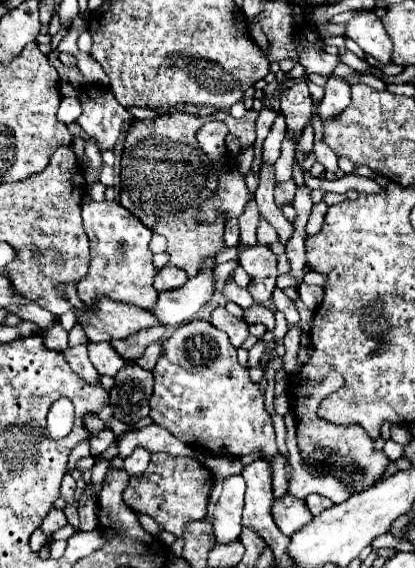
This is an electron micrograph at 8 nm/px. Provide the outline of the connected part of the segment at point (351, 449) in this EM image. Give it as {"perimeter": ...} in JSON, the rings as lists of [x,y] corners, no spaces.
{"perimeter":[[[330,373],[320,385],[310,385],[304,383],[300,377],[298,379],[290,379],[290,391],[288,397],[292,401],[292,413],[296,415],[298,421],[298,447],[300,453],[304,457],[306,465],[314,465],[316,459],[312,457],[312,453],[316,451],[316,447],[328,447],[334,451],[334,455],[328,459],[328,463],[332,465],[332,475],[340,475],[346,483],[354,483],[356,491],[362,491],[364,487],[370,487],[374,483],[376,477],[380,477],[386,469],[386,465],[390,463],[386,459],[386,455],[382,451],[374,449],[374,441],[362,431],[362,427],[348,427],[348,425],[334,425],[326,419],[320,419],[316,415],[316,409],[320,405],[320,401],[330,395],[332,391],[336,391],[338,387],[342,387],[342,377],[338,373]]]}

